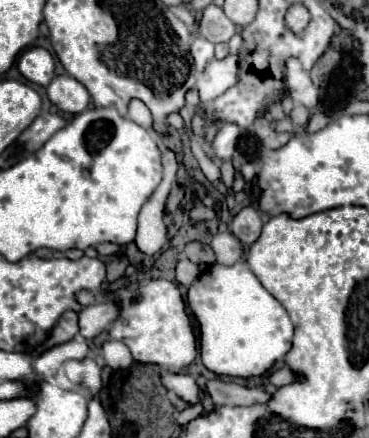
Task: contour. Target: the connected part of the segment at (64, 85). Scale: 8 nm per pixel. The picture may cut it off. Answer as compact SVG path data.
M67 74L53 78L53 82L47 86L47 96L61 112L67 114L81 114L89 106L87 88Z

